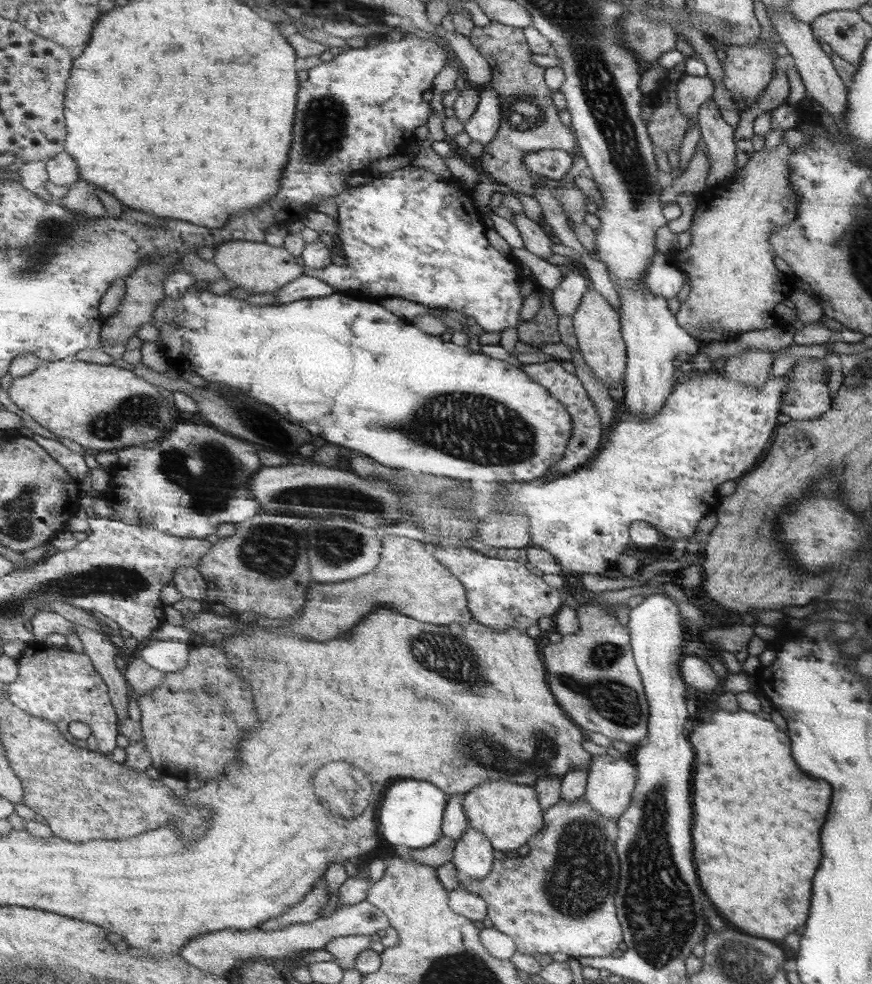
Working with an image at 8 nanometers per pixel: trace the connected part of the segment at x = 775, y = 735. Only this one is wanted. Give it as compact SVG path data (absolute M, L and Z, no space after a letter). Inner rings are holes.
M739 709L737 712L713 712L709 724L701 724L695 730L690 731L689 740L693 748L697 748L697 776L693 776L693 812L697 812L697 820L693 820L693 860L697 860L697 876L701 880L701 888L705 888L705 896L709 896L709 902L717 910L721 918L731 922L737 930L765 938L765 940L781 940L789 932L795 932L797 926L803 926L807 912L809 912L809 898L811 898L811 878L815 876L815 864L819 864L821 852L819 852L819 830L825 822L825 814L829 810L829 784L817 778L805 776L791 760L789 756L789 740L783 732L777 730L777 726L769 720L755 718L753 714Z

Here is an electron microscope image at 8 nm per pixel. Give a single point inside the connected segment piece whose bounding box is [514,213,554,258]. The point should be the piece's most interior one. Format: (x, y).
(537, 239)

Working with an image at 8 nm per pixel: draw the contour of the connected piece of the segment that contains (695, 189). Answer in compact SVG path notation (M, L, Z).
M694 149L694 154L681 176L669 181L664 190L660 192L662 210L665 204L675 203L678 194L691 192L699 195L703 192L707 188L705 179L708 175L708 164L707 154L699 153L697 149Z

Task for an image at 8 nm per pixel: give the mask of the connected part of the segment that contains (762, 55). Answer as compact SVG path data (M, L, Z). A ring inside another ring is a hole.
M758 38L758 42L750 46L724 47L726 57L721 63L724 70L722 81L735 104L738 98L744 100L745 104L752 102L772 79L772 59L759 44Z

